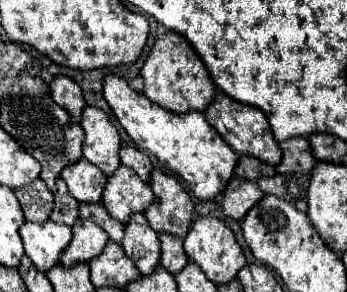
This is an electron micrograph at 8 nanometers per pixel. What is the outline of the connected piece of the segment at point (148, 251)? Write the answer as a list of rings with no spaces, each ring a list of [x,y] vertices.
[[[132,213],[124,225],[124,253],[134,261],[142,275],[150,275],[160,263],[160,243],[156,231],[146,223],[142,213]]]

